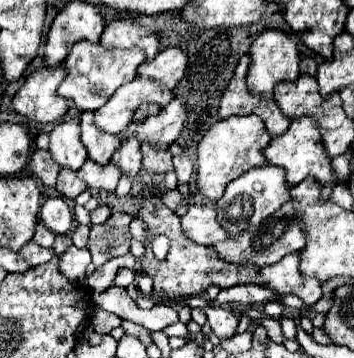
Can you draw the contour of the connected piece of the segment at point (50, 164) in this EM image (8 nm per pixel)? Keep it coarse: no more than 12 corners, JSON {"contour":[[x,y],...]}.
{"contour":[[37,149],[29,169],[45,185],[55,187],[59,165],[49,151]]}

